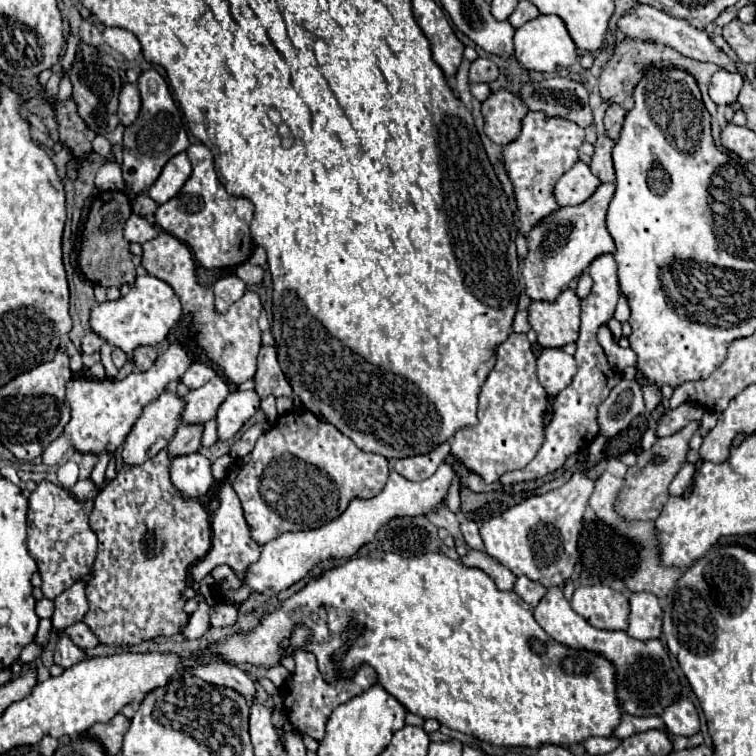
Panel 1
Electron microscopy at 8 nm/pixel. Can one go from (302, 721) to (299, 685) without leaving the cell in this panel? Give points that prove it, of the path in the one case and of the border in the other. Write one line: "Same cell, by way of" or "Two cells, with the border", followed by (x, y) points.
Same cell, by way of (302, 703)

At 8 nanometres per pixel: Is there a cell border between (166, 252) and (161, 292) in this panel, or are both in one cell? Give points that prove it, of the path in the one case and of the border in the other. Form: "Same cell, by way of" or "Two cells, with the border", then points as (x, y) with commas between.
Two cells, with the border (148, 274), (161, 279), (161, 281), (165, 281), (167, 285), (171, 286), (171, 289), (173, 289), (181, 302), (185, 317)

